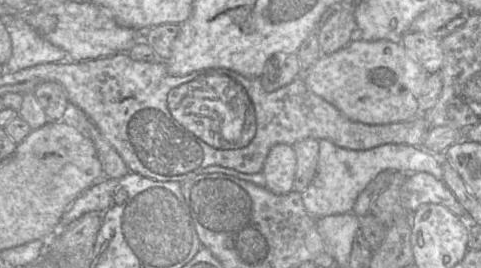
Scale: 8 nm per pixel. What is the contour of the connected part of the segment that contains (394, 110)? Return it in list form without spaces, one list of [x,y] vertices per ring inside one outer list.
[[[355,36],[344,48],[330,55],[321,55],[309,69],[304,70],[301,77],[311,92],[336,107],[348,119],[368,125],[385,125],[404,122],[418,115],[418,100],[425,86],[428,75],[429,74],[424,68],[406,52],[401,42],[390,40],[366,41]]]

